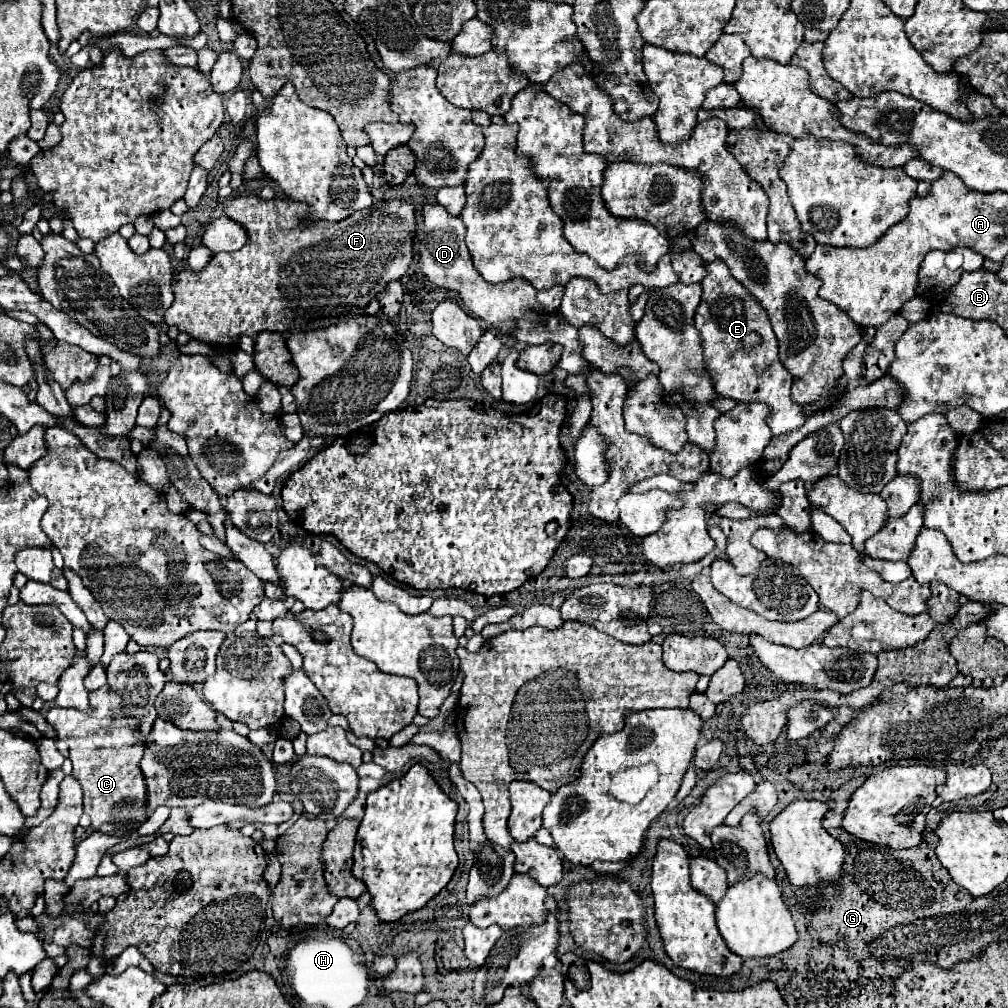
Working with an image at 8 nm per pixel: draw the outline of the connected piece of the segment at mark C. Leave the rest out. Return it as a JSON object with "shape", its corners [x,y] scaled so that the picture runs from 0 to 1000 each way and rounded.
{"shape":[[[101,681],[93,687],[89,687],[89,704],[81,706],[81,704],[60,704],[60,702],[52,702],[46,708],[48,718],[56,724],[58,734],[63,734],[67,738],[69,744],[69,754],[73,758],[71,770],[77,772],[77,776],[81,778],[83,784],[83,806],[91,812],[91,821],[95,825],[101,827],[113,827],[117,831],[129,829],[133,825],[137,825],[137,821],[145,815],[145,772],[141,772],[141,764],[137,760],[137,756],[143,750],[143,734],[141,728],[137,728],[137,714],[121,708],[121,694],[117,692],[117,688],[113,688],[107,681]]]}

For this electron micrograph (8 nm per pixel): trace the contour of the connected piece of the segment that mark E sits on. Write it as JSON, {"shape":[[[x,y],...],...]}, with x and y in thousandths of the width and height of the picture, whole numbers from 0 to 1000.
{"shape":[[[710,256],[706,262],[702,262],[702,274],[696,278],[696,300],[690,308],[688,321],[694,327],[696,333],[696,343],[698,343],[698,355],[700,355],[700,365],[704,367],[704,373],[708,377],[708,385],[714,393],[718,395],[728,395],[732,399],[758,399],[764,403],[764,415],[762,423],[768,433],[782,431],[786,427],[792,427],[800,419],[798,405],[784,395],[784,385],[786,385],[786,373],[778,365],[778,361],[772,355],[772,339],[766,329],[764,317],[760,308],[752,302],[752,298],[724,272],[720,260]]]}

